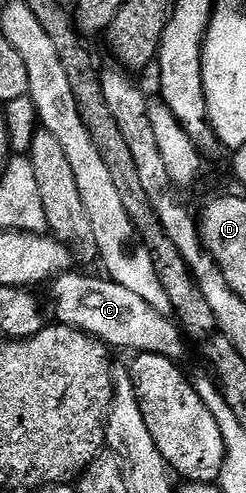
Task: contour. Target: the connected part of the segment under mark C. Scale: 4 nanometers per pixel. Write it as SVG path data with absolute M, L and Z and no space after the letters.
M70 271L61 277L54 277L51 282L56 324L69 325L72 329L88 333L114 350L133 349L134 354L158 353L164 357L181 359L187 341L182 326L172 316L160 313L146 300L115 281L101 275L84 277L77 272Z

